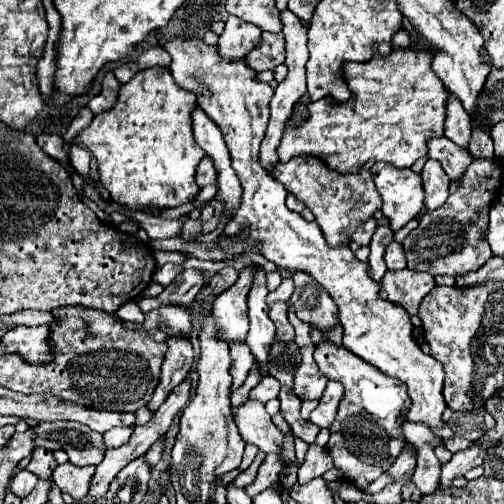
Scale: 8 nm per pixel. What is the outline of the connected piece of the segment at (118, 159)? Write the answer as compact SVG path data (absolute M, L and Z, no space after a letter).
M151 67L151 69L145 69L145 71L139 71L129 83L125 83L125 85L121 85L121 91L119 91L119 99L117 99L117 103L115 103L115 107L111 109L111 111L107 111L107 113L103 113L103 115L99 115L99 117L95 117L93 121L91 121L91 125L87 127L87 129L83 129L81 131L81 135L76 137L75 139L79 139L79 143L83 143L93 155L95 155L95 159L97 159L97 179L99 179L99 183L109 191L109 199L113 201L113 203L119 203L119 205L125 205L125 207L129 207L129 209L133 209L133 211L161 211L161 209L167 209L167 207L179 207L179 205L183 205L183 203L189 203L189 201L195 201L195 197L197 197L197 193L199 193L199 187L197 187L197 183L195 183L195 169L197 169L197 165L199 165L199 161L205 157L205 151L195 143L195 139L193 139L193 127L191 127L191 111L197 107L197 103L195 103L195 95L191 95L189 91L183 91L173 79L171 79L171 73L169 73L169 69L163 69L163 67Z

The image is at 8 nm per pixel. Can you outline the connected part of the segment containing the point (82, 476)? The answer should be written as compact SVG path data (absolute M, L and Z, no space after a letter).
M67 461L53 471L53 481L61 489L61 493L69 493L75 499L75 503L79 503L89 493L93 475L95 467L75 467Z

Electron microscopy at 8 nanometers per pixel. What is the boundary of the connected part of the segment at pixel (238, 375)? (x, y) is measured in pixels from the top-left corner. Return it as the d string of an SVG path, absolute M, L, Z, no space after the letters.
M235 341L231 343L231 377L233 377L233 389L241 387L245 377L249 375L249 369L253 365L251 351L245 341Z

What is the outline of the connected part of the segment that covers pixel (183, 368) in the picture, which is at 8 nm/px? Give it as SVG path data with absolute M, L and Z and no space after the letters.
M169 339L167 341L167 355L161 367L161 379L159 385L151 397L151 401L147 403L147 409L151 413L155 413L161 405L163 399L167 399L169 391L173 391L189 373L191 365L193 365L193 347L189 339Z

